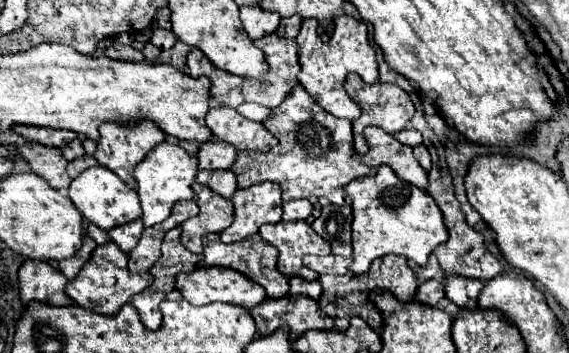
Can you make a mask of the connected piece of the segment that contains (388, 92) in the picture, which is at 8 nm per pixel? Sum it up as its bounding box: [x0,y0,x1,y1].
[345,73,415,155]

